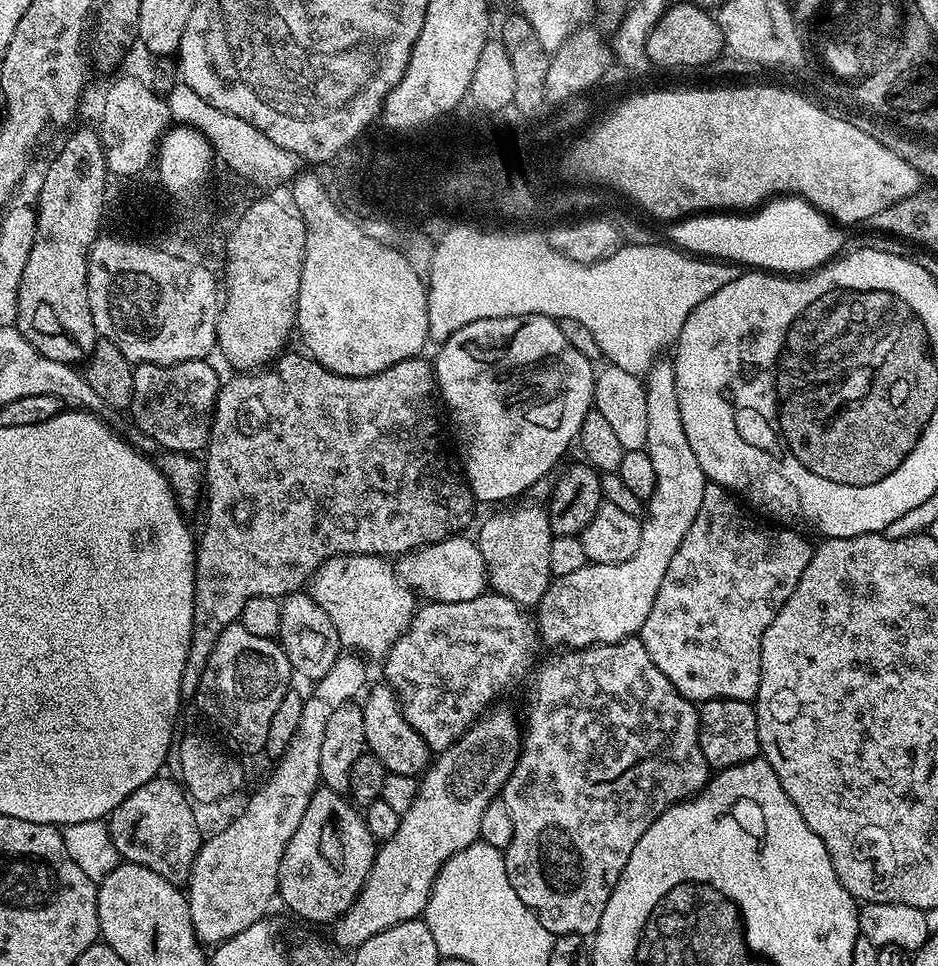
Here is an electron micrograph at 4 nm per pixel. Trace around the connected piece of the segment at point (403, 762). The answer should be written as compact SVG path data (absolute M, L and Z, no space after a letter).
M387 682L379 683L376 685L373 683L367 689L362 700L367 751L376 756L378 762L382 762L382 766L389 774L419 777L429 767L430 750L426 746L422 734L418 734L418 730L414 730L414 726L410 726L410 722L406 722L404 711L400 708L400 699L396 696L395 690Z

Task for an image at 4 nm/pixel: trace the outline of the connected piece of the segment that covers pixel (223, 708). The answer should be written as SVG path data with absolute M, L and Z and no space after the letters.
M239 622L232 623L222 630L217 644L206 663L205 673L202 674L198 705L220 727L220 732L233 744L233 749L241 748L244 752L264 752L264 743L270 734L270 721L274 718L274 710L278 710L278 702L293 683L294 673L292 664L286 658L283 648L275 639L258 638L258 634L250 634Z

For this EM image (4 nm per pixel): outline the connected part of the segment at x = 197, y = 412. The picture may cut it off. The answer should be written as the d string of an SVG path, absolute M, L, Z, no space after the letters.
M207 359L203 360L187 360L186 362L178 362L177 364L137 364L132 369L132 377L134 378L134 394L132 395L132 406L130 415L132 420L136 423L136 428L140 432L145 432L150 439L156 444L161 444L161 449L170 452L186 452L189 454L203 453L204 449L208 447L208 435L212 429L212 411L216 409L216 399L222 387L221 377L216 377L214 369L208 365Z

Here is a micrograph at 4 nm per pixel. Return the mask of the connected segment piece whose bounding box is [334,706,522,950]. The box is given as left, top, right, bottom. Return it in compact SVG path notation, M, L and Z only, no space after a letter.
M496 706L485 711L484 715L475 724L471 724L446 751L439 753L431 761L430 767L419 781L412 804L401 815L398 834L394 834L394 838L383 841L377 847L376 857L363 890L351 908L335 921L334 940L341 949L354 950L362 942L366 942L366 938L390 926L398 926L398 922L423 917L424 908L428 904L428 895L432 893L432 883L436 880L442 865L454 854L480 840L482 813L486 810L486 806L490 806L492 800L501 795L509 774L520 758L521 747L522 728L521 725L520 728L516 725L515 714L503 712Z

